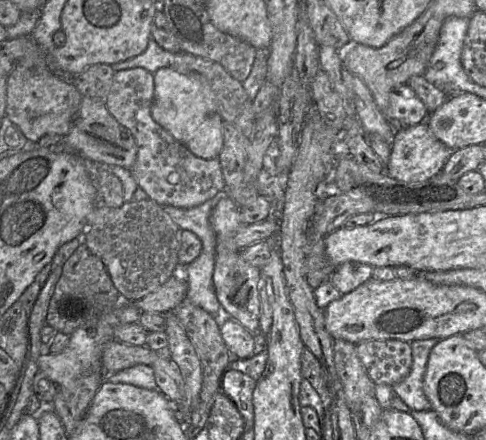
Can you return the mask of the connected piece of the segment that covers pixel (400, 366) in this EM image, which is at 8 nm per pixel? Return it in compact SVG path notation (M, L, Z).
M398 339L366 340L356 345L356 353L376 385L393 386L411 370L413 359L410 342Z

